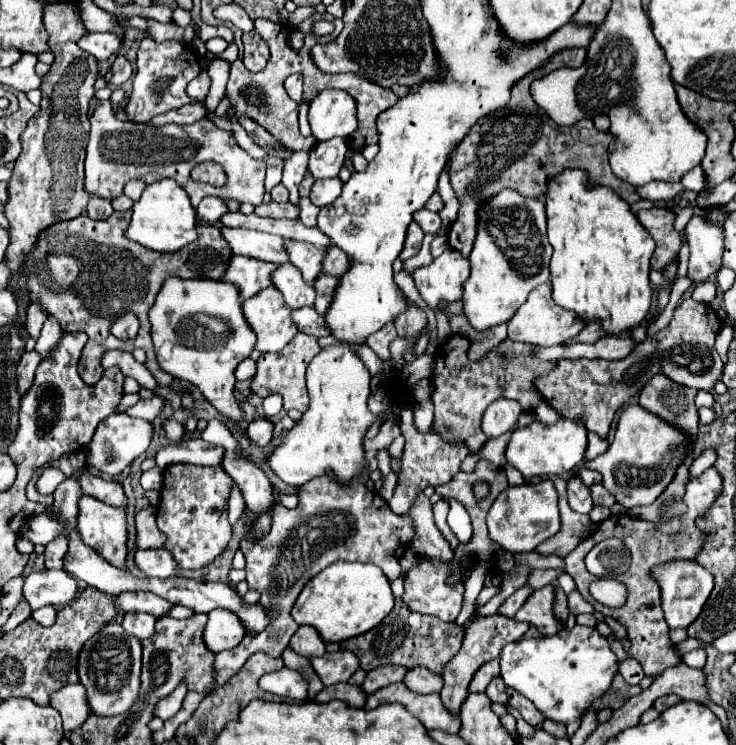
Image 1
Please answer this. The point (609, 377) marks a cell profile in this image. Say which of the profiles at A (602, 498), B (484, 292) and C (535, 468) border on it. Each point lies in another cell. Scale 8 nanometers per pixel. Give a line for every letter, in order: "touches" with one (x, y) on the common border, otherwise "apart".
A: apart
B: apart
C: touches (577, 418)

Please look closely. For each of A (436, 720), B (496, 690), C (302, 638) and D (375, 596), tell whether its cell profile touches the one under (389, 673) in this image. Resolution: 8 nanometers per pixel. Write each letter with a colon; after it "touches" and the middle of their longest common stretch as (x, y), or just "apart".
A: touches (385, 686)
B: apart
C: apart
D: apart

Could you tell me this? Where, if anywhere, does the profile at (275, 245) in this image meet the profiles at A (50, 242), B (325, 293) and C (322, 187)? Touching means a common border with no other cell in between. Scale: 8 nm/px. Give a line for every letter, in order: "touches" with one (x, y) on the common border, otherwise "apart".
A: touches (225, 241)
B: apart
C: apart

